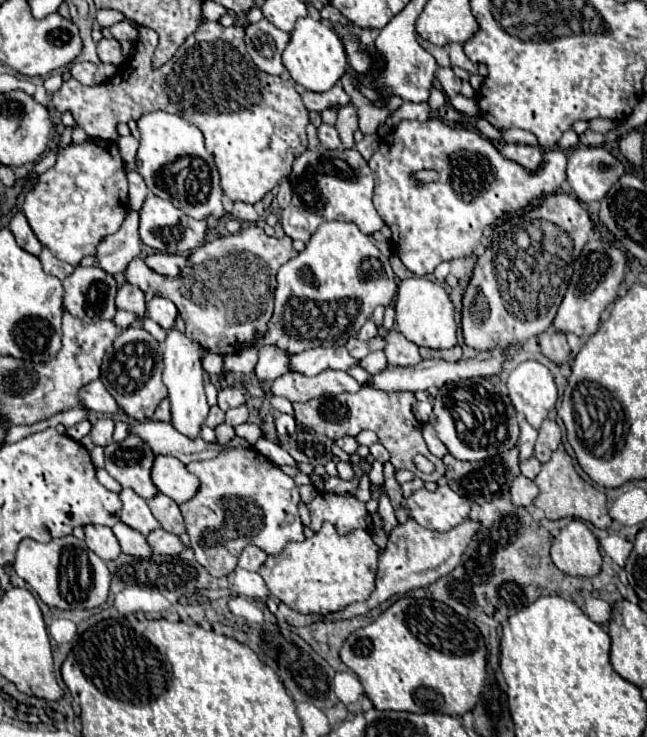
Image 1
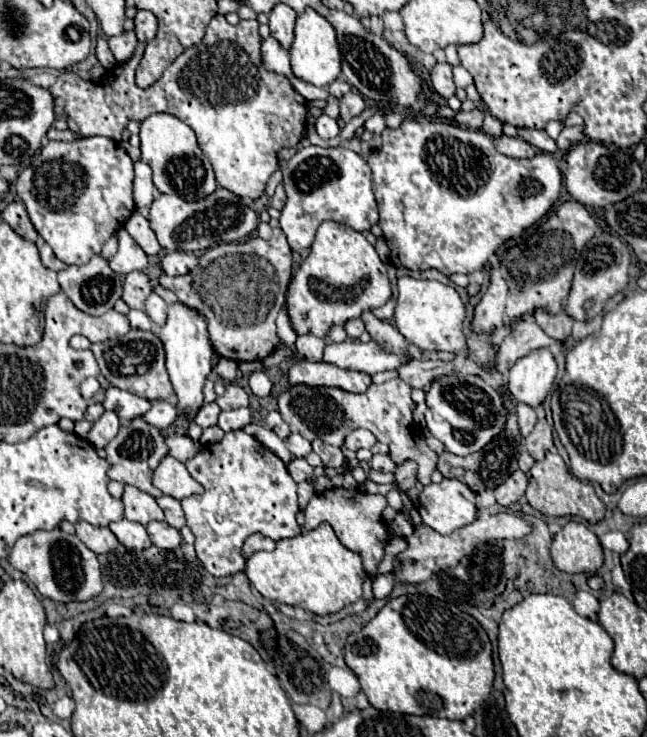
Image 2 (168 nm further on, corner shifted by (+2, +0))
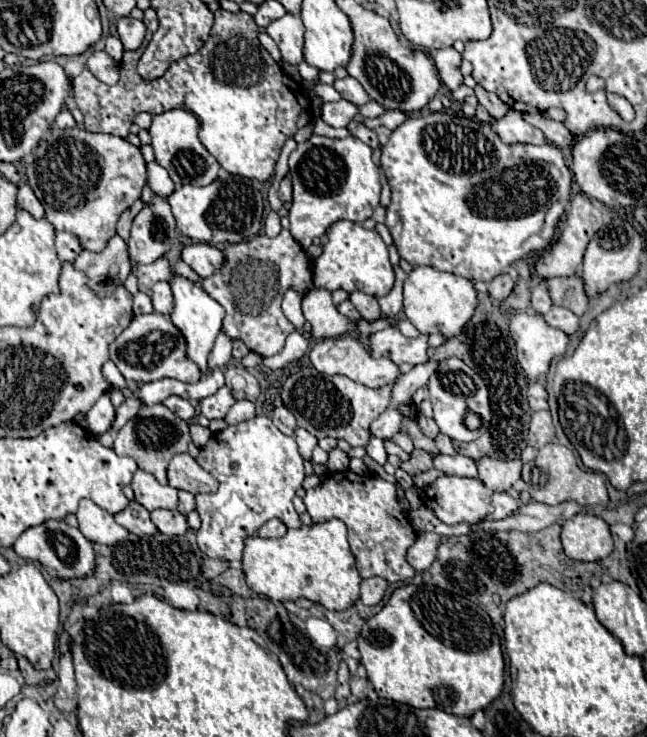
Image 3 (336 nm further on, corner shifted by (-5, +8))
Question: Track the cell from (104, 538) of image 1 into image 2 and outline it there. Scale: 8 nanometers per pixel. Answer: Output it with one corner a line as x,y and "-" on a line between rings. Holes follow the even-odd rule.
79,520
75,524
75,534
77,538
89,548
93,550
95,554
105,554
105,552
111,552
113,548
117,548
117,536
109,530
109,528
97,528
97,526
91,526
89,522
85,520

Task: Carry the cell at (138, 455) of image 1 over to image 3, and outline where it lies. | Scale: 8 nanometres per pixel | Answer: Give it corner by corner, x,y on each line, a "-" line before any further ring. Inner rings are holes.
154,404
148,408
140,408
138,414
134,418
130,418
124,428
120,428
120,432
116,434
114,440
114,452
118,456
130,456
138,462
138,468
144,472
150,472
152,476
156,476
156,480
160,484
166,484
166,468
168,462
174,454
178,452
186,452
190,442
190,432
188,432
188,422
180,420
178,416
172,416
172,412
168,412
168,408
164,408
164,404

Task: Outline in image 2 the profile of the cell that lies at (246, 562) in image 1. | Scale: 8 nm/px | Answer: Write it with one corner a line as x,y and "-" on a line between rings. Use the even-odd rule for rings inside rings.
251,534
247,540
245,540
245,546
243,546
243,554
245,556
251,556
253,552
259,552
259,550
273,550
275,548
275,542
263,534

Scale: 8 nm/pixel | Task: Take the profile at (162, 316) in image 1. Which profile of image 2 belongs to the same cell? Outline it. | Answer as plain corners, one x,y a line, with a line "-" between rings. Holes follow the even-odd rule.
155,292
147,298
147,308
145,308
145,312
147,312
147,316
149,316
153,322
157,322
159,326
165,324
165,308
167,308
167,304
165,304

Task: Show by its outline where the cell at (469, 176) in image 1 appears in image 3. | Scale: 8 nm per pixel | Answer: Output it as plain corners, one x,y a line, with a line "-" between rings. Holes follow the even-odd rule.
424,110
410,116
396,130
392,130
388,142
382,146
380,162
392,190
390,204
386,208
386,226
400,256
412,266
432,266
462,278
490,282
528,252
544,250
550,244
556,224
570,200
570,182
566,176
568,166
564,164
560,148
548,142
542,146
506,146
490,124
448,112
-
530,166
548,178
548,190
530,192

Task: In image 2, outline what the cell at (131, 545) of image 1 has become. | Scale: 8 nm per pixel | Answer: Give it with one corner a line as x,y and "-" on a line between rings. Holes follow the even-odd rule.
119,520
119,522
109,524
109,528
117,536
117,540
131,550
145,550
151,546
151,540
143,524
137,524
131,520

